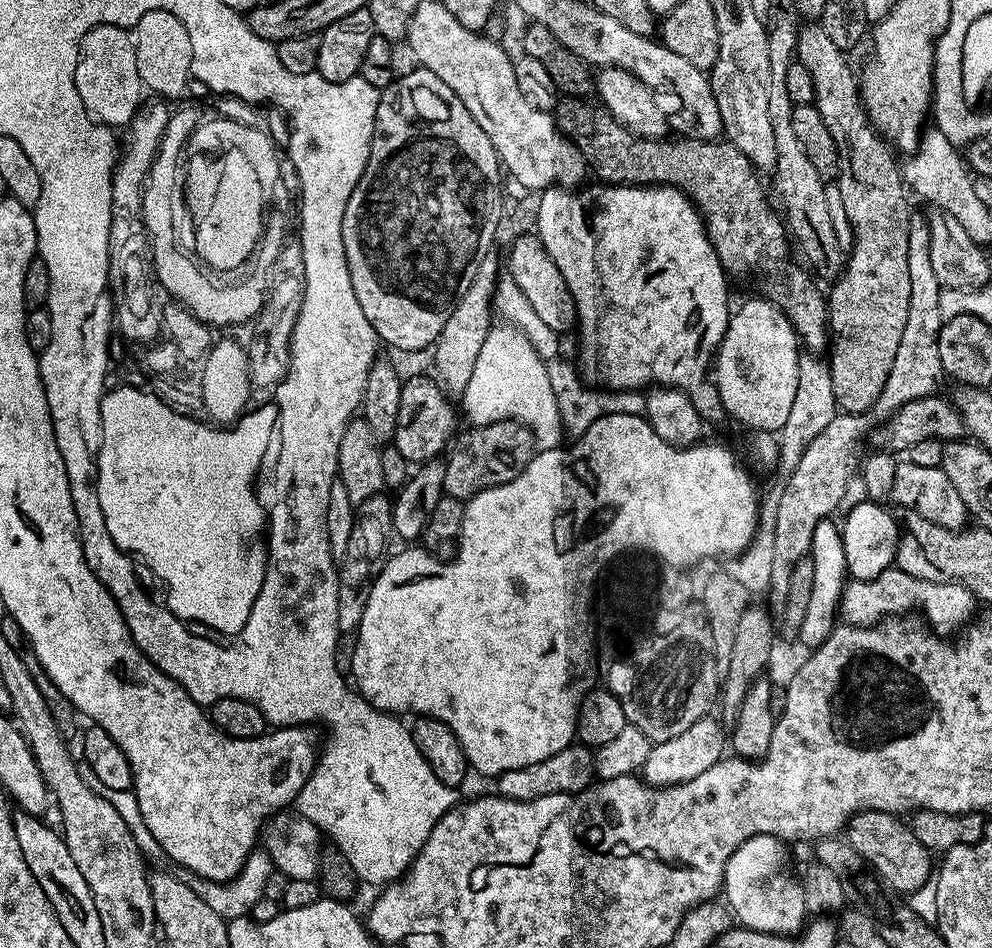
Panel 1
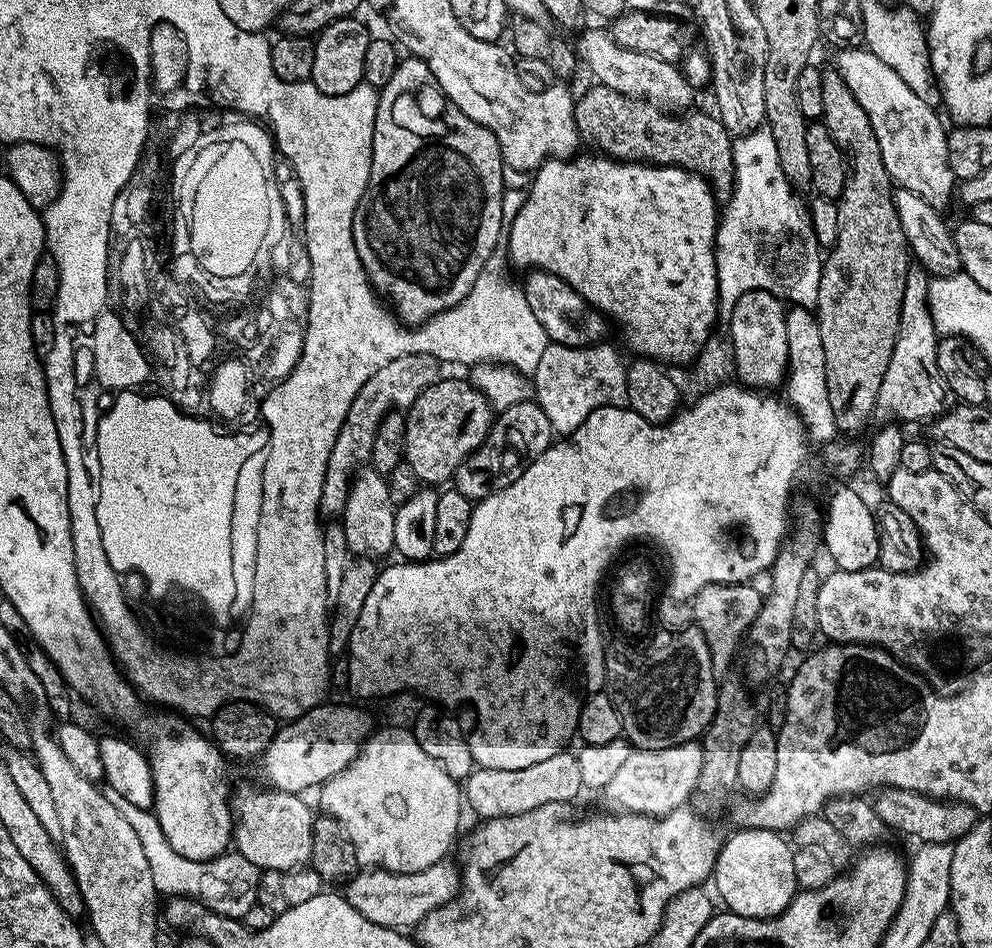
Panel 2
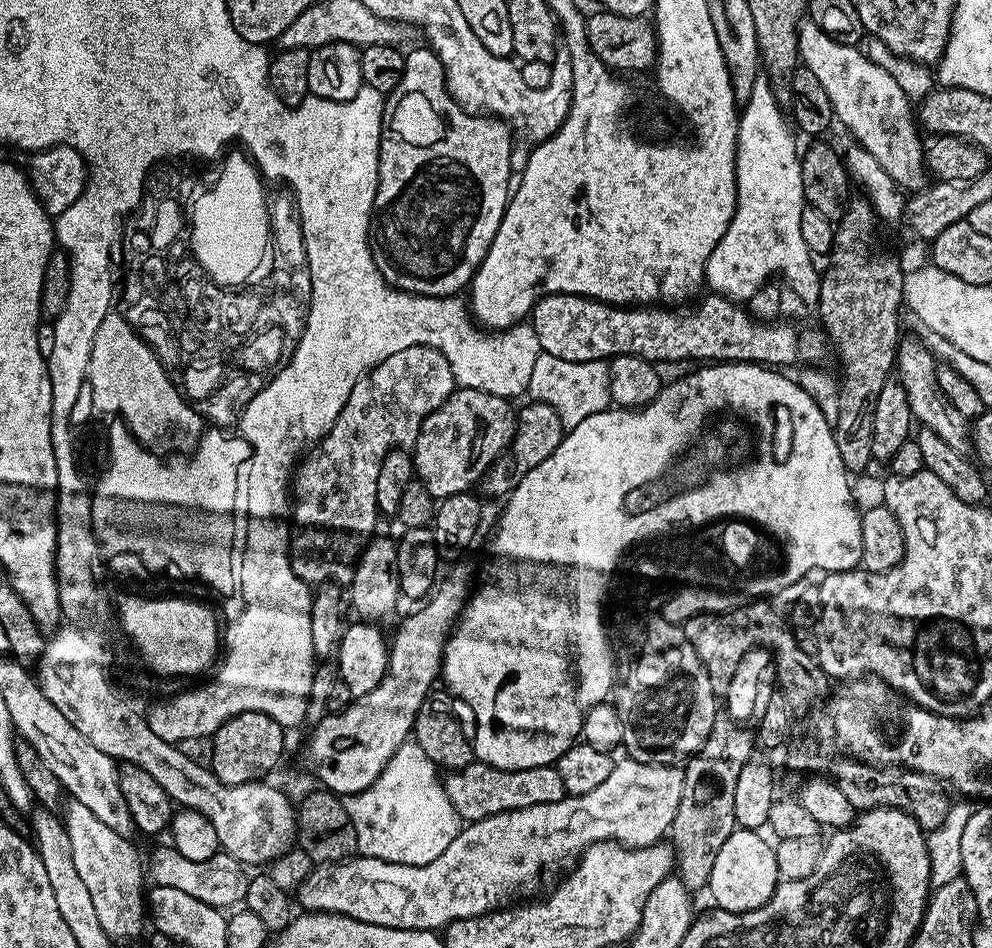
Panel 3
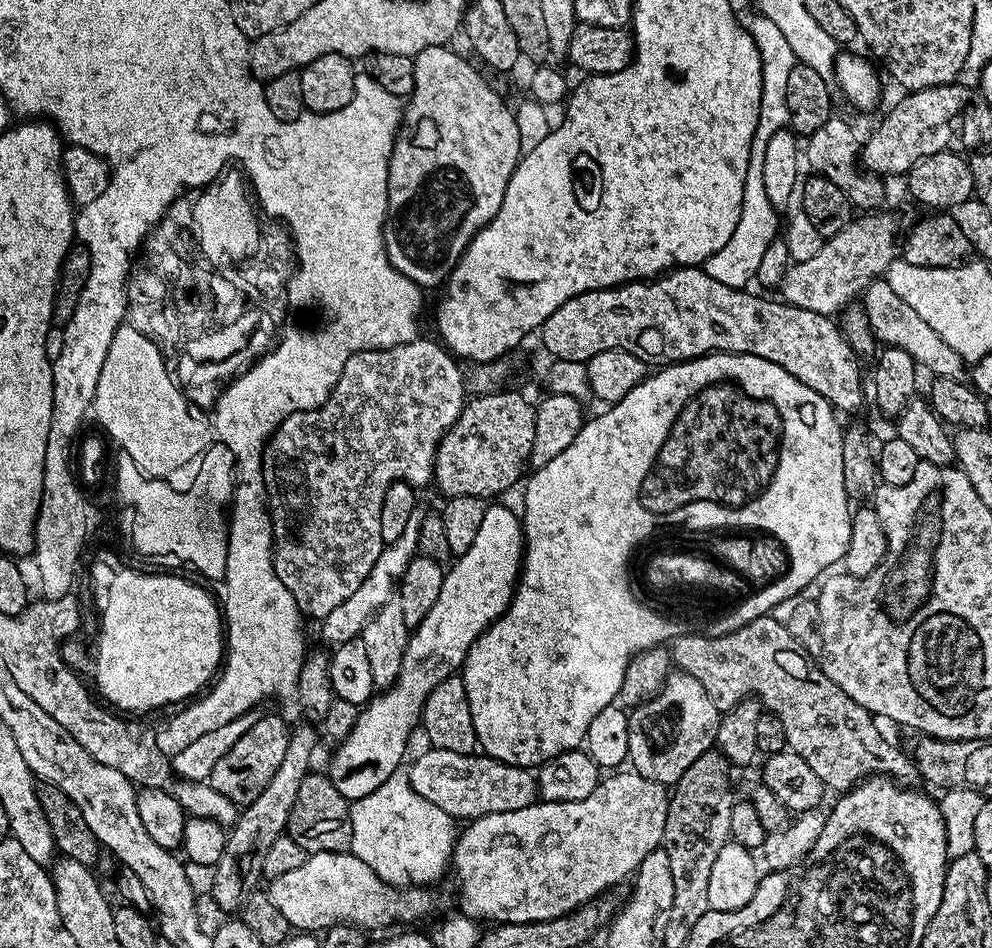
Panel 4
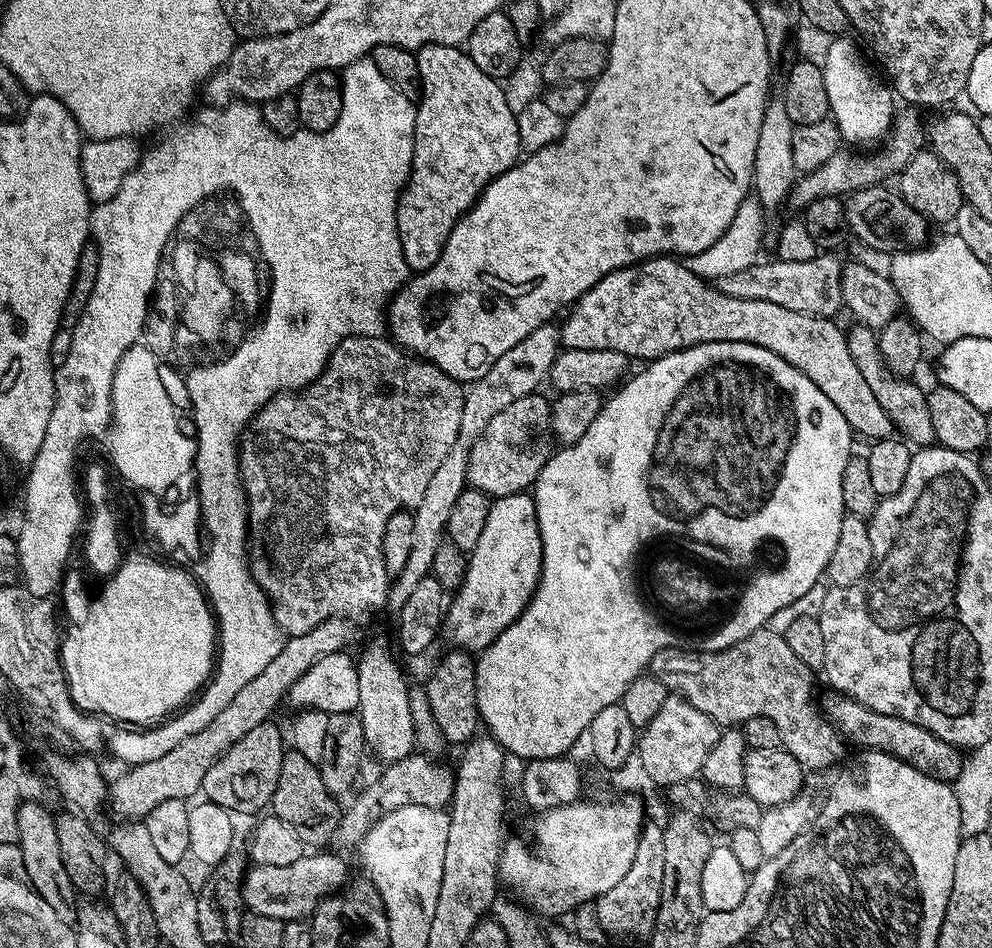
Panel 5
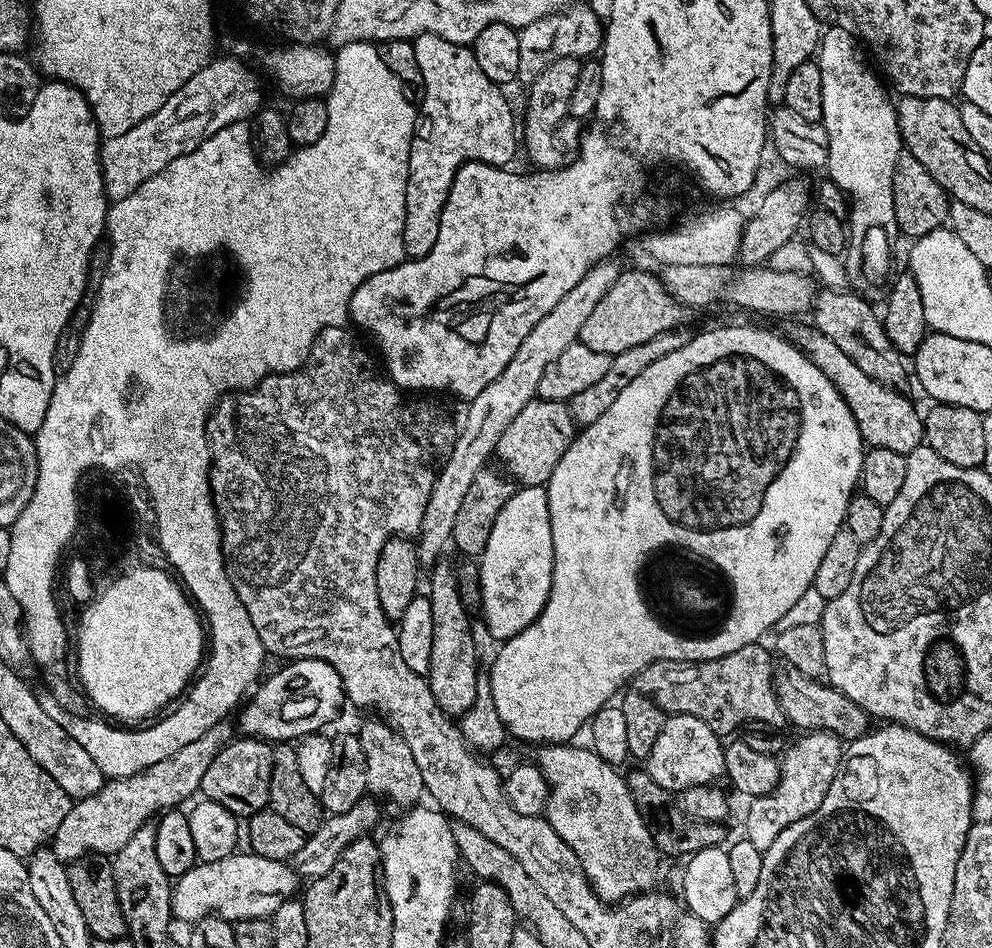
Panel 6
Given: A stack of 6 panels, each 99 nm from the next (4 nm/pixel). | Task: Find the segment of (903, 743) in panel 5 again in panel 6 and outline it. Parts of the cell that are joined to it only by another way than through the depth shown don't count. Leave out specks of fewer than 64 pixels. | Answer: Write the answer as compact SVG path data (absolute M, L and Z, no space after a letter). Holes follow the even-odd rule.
M795 670L777 671L774 676L778 706L782 710L784 720L792 723L799 730L810 732L829 732L842 742L851 742L868 735L870 717L858 706L858 702L850 702L846 694L815 676L807 676Z

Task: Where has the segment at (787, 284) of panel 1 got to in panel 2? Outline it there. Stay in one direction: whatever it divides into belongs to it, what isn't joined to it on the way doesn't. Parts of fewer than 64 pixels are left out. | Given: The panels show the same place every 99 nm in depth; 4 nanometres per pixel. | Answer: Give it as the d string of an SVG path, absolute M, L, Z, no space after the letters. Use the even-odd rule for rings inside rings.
M593 83L592 88L588 88L584 93L575 97L576 109L574 110L574 118L576 119L576 128L580 131L580 139L585 145L589 144L589 149L595 150L597 153L603 154L613 160L622 160L629 164L650 164L657 168L684 168L687 172L694 172L697 176L703 176L712 186L712 191L717 201L724 202L732 195L732 183L736 181L736 171L734 170L734 154L732 153L733 135L727 132L722 126L722 122L712 114L707 116L704 112L692 112L689 116L684 116L679 120L676 116L671 116L671 111L665 110L663 107L650 104L646 100L632 100L622 94L618 94L618 90L610 90L605 84Z

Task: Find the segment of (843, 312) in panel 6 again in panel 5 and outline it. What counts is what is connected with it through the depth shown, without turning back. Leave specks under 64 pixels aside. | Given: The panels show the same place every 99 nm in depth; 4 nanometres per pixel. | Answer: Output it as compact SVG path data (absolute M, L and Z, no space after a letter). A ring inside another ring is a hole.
M859 322L853 323L851 326L853 328L848 328L846 332L850 358L854 358L854 366L858 366L862 378L866 378L866 386L870 386L874 398L878 398L878 406L882 406L882 410L886 410L893 429L909 445L935 445L936 435L934 426L930 423L928 392L920 389L916 384L911 384L913 382L911 379L896 376L888 370L886 362L882 358L882 350L878 350L877 333L873 329L867 328L865 324Z

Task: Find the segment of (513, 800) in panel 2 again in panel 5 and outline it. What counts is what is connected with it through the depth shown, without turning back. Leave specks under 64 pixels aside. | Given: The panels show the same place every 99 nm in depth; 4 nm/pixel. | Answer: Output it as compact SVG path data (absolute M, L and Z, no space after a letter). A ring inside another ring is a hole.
M414 752L404 759L391 761L387 768L374 782L370 783L354 800L354 802L341 813L338 830L332 839L333 846L338 848L359 847L366 834L372 829L374 822L378 821L391 810L402 806L427 806L430 809L445 809L452 801L455 788L455 773L453 769L440 766L426 757L423 753Z

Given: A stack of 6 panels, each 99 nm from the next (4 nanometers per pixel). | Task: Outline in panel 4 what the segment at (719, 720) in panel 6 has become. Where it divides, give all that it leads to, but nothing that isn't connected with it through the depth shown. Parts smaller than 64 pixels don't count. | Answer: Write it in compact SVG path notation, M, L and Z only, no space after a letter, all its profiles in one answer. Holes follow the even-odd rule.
M769 614L767 616L754 618L745 624L740 624L732 632L727 632L721 636L701 636L699 634L693 634L693 636L688 635L689 634L673 635L670 641L673 665L675 665L679 671L690 674L694 678L698 678L698 682L702 682L702 690L706 690L706 694L710 694L710 698L714 702L714 706L718 706L721 713L728 712L745 697L753 696L759 699L767 711L778 714L778 718L780 719L780 723L778 725L779 731L784 731L784 740L788 743L785 745L787 745L790 751L794 754L798 754L798 758L802 758L802 762L806 762L806 766L810 766L810 770L814 770L814 774L818 774L818 778L824 783L825 789L832 791L833 788L833 790L836 791L836 794L843 794L856 787L857 784L873 776L889 776L891 779L895 780L897 784L905 786L915 785L917 781L920 780L920 771L916 769L916 764L913 762L911 755L909 755L905 749L903 752L902 749L895 748L895 746L892 745L882 733L880 733L880 728L876 725L879 723L874 719L872 713L866 711L862 706L858 706L858 702L854 702L850 699L849 696L846 695L843 690L824 673L824 670L820 667L819 663L817 663L813 657L811 660L811 658L804 653L807 651L802 650L802 645L799 644L799 642L790 634L787 624L779 624L774 620L771 614Z

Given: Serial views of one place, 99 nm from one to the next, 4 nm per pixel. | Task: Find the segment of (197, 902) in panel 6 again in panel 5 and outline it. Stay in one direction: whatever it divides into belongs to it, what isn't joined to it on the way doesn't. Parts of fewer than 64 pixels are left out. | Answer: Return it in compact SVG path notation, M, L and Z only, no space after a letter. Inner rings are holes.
M305 854L288 866L255 865L247 869L244 878L244 907L248 912L266 914L285 922L304 920L311 917L324 897L345 887L347 876L347 866L336 856Z

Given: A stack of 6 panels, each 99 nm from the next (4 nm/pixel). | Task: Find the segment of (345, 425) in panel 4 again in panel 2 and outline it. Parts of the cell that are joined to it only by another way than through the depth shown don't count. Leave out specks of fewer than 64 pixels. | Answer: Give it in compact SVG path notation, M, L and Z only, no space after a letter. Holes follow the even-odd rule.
M405 352L402 358L388 360L386 366L382 366L378 374L371 376L366 386L362 386L362 390L356 392L354 402L342 422L342 430L333 441L334 450L330 454L326 473L326 482L336 484L332 492L340 492L340 480L344 480L344 476L351 480L359 469L371 461L374 438L385 416L393 410L411 408L418 394L422 394L422 390L426 390L441 379L440 368L442 369L441 361L437 360L435 355L427 352Z

